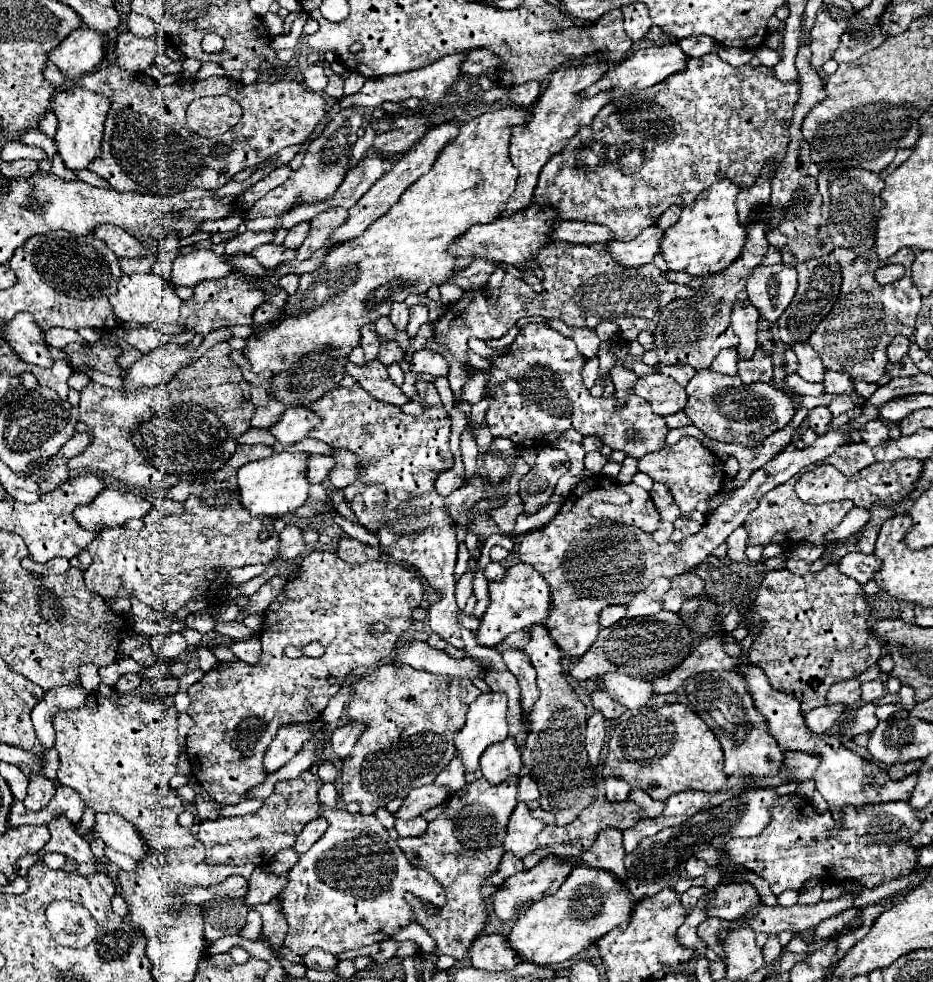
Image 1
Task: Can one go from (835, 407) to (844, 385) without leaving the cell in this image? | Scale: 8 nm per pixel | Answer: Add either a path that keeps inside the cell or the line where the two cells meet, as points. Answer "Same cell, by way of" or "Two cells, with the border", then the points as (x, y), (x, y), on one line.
Two cells, with the border (838, 394), (849, 395), (855, 402), (857, 402), (858, 405)

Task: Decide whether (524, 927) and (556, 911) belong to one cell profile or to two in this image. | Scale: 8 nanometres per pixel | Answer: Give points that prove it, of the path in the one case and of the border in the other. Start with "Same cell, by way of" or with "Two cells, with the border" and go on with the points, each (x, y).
Same cell, by way of (539, 916)

